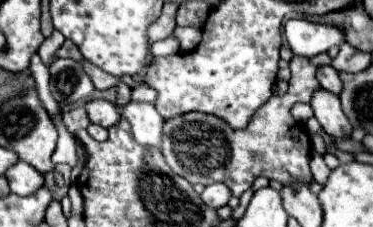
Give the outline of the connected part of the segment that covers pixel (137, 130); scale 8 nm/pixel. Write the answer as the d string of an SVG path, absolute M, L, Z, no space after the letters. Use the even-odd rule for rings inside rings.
M129 101L119 107L119 113L121 113L121 117L125 117L131 123L135 141L139 141L141 145L159 147L163 117L159 117L153 103Z

